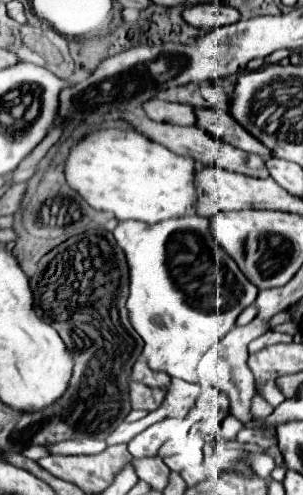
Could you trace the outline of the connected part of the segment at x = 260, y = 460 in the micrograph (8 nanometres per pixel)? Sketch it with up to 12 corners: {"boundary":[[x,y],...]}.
{"boundary":[[251,453],[249,463],[259,477],[271,479],[275,469],[267,453]]}

